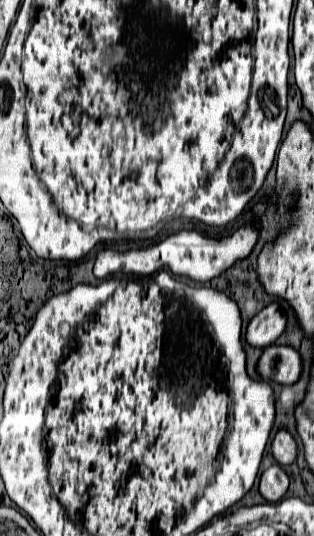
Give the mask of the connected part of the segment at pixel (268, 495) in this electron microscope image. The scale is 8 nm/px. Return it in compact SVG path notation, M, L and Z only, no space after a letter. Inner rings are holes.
M271 465L269 469L265 469L261 473L259 493L267 501L271 501L271 503L281 501L283 495L285 495L285 491L287 491L287 487L289 487L289 477L287 477L287 473L279 465Z

